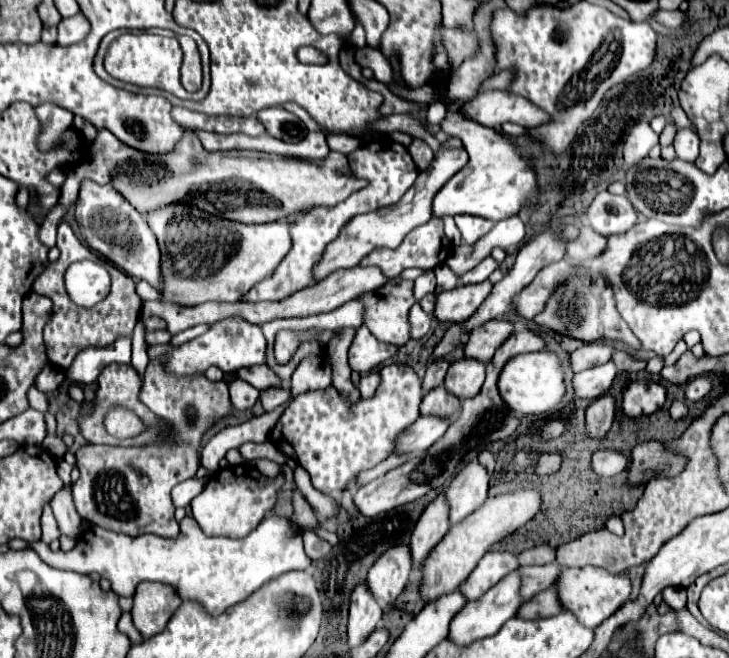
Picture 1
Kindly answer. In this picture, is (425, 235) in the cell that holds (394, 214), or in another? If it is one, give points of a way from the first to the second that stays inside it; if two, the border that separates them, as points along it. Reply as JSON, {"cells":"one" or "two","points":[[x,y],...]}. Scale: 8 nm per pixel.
{"cells":"two","points":[[359,265],[373,249],[397,248],[413,229],[425,225],[425,223],[432,221],[434,218]]}

